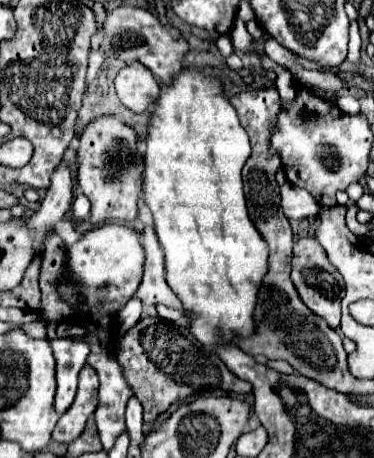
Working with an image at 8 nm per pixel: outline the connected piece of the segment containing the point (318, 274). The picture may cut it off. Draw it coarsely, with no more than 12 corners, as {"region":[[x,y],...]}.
{"region":[[313,237],[293,247],[303,303],[339,327],[345,283]]}

